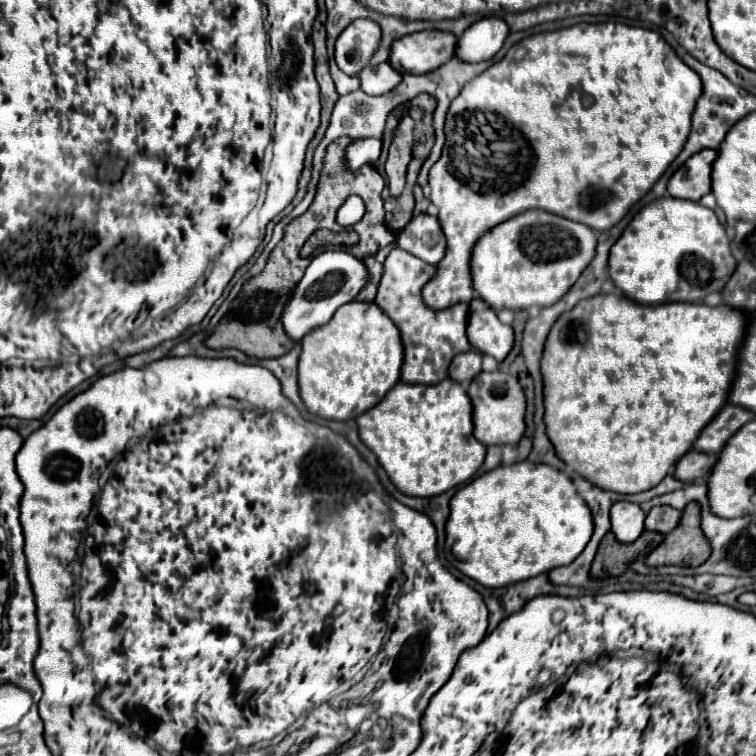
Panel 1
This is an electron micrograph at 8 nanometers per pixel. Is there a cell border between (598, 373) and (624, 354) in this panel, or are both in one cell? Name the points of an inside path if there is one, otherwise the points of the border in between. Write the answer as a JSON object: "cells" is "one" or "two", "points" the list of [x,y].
{"cells":"one","points":[[605,364],[626,359]]}

